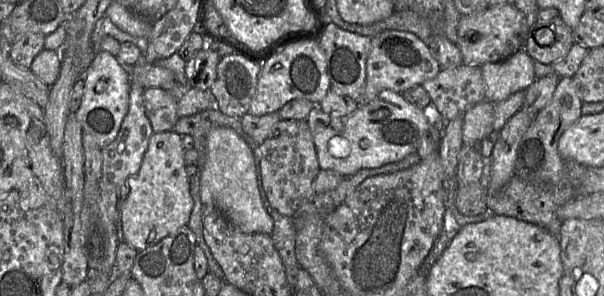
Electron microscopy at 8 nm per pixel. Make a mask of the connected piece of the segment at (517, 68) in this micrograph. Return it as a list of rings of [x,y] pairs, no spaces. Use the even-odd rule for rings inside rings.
[[[523,48],[497,62],[480,66],[485,89],[485,99],[501,102],[519,90],[525,90],[535,79],[534,60]]]

